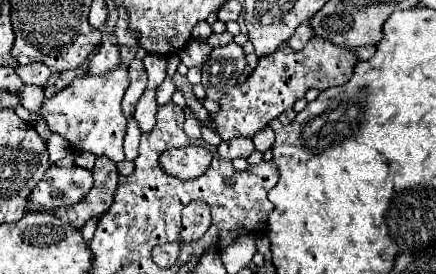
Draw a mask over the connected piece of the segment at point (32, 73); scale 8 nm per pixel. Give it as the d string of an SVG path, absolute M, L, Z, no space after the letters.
M32 63L32 65L20 65L16 67L18 77L28 83L28 85L40 85L46 87L48 79L50 79L50 69L44 63Z

